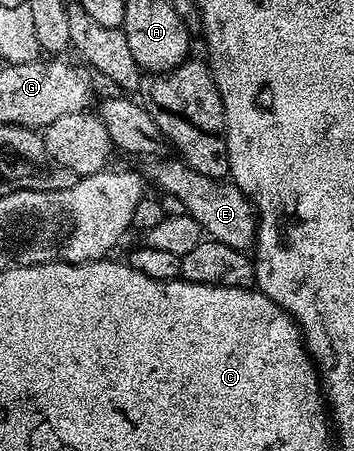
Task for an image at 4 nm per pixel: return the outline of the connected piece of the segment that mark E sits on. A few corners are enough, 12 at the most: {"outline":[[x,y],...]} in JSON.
{"outline":[[156,157],[149,184],[209,239],[248,251],[256,209],[231,181]]}

